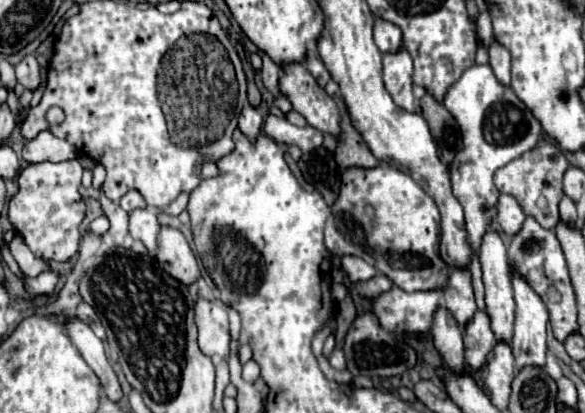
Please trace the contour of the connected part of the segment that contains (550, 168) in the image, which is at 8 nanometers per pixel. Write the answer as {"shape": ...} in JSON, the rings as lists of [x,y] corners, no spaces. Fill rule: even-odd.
{"shape":[[[539,141],[539,145],[535,149],[523,153],[519,159],[509,161],[501,169],[497,169],[493,181],[501,193],[513,195],[517,199],[517,203],[521,205],[525,215],[531,215],[541,227],[553,229],[559,221],[557,205],[563,197],[563,175],[565,175],[567,167],[569,167],[569,163],[557,145]]]}

